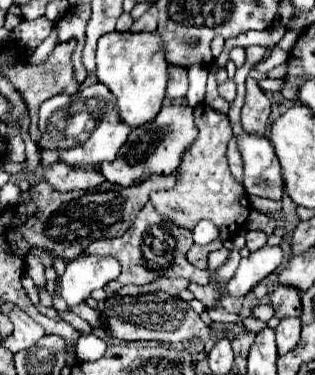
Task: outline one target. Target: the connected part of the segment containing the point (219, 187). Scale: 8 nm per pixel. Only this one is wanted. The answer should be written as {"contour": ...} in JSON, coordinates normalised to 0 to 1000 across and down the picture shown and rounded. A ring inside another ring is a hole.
{"contour":[[[654,275],[616,285],[616,323],[629,333],[629,365],[603,392],[629,392],[629,408],[616,397],[590,397],[571,435],[565,493],[540,509],[489,509],[476,520],[476,541],[514,579],[552,589],[552,600],[578,611],[616,611],[629,589],[660,584],[698,611],[705,637],[730,637],[784,589],[771,592],[768,557],[794,552],[768,488],[743,477],[717,429],[717,392],[737,371],[737,339],[717,307],[692,301]]]}

